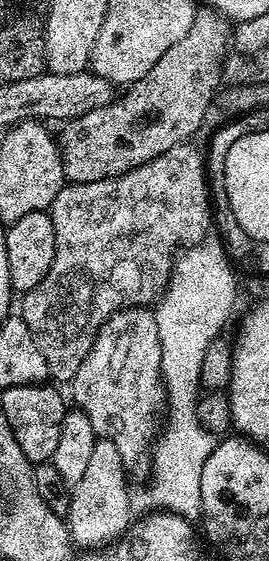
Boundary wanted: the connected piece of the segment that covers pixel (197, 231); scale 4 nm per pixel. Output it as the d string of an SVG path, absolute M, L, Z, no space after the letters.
M193 142L176 145L172 149L168 149L168 153L150 159L144 165L115 179L92 181L91 183L70 183L63 186L61 193L54 198L54 204L49 207L48 214L56 229L56 257L52 261L52 269L48 269L48 277L44 277L44 281L40 281L40 285L36 285L36 289L25 292L21 296L20 317L28 325L28 329L32 329L32 337L36 337L36 345L40 345L40 353L44 353L44 361L48 361L48 373L55 384L69 384L76 377L76 369L80 369L80 361L84 361L84 357L88 357L94 339L109 315L124 307L141 307L161 299L163 291L170 285L170 272L174 270L174 260L179 254L180 248L207 238L209 231L206 230L211 230L212 227L212 204L206 178L206 160L203 152L201 150L198 152L194 146Z

